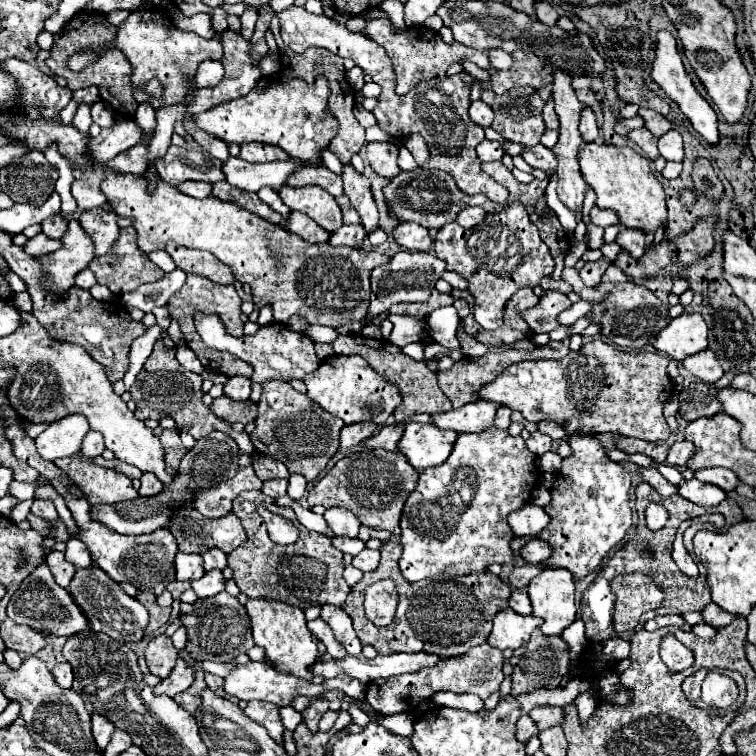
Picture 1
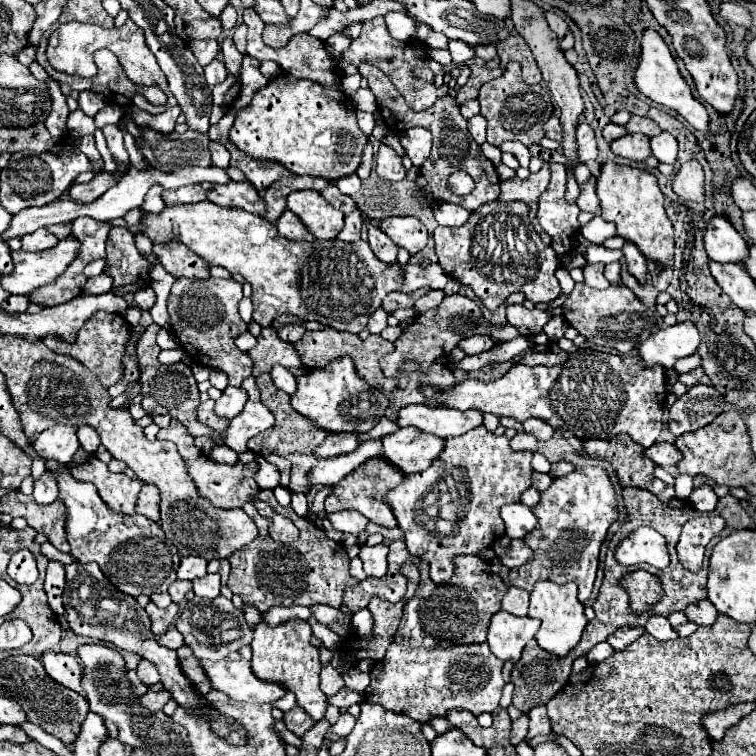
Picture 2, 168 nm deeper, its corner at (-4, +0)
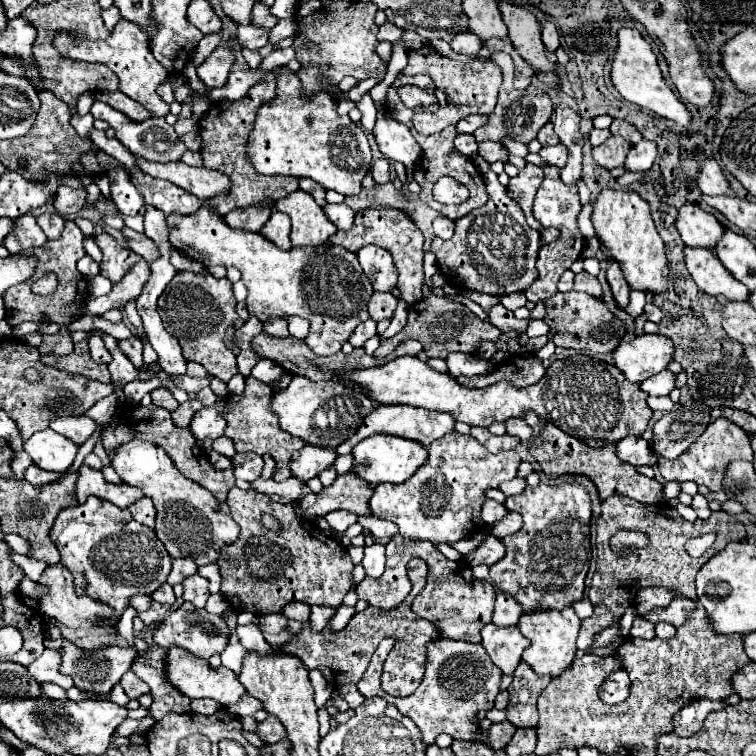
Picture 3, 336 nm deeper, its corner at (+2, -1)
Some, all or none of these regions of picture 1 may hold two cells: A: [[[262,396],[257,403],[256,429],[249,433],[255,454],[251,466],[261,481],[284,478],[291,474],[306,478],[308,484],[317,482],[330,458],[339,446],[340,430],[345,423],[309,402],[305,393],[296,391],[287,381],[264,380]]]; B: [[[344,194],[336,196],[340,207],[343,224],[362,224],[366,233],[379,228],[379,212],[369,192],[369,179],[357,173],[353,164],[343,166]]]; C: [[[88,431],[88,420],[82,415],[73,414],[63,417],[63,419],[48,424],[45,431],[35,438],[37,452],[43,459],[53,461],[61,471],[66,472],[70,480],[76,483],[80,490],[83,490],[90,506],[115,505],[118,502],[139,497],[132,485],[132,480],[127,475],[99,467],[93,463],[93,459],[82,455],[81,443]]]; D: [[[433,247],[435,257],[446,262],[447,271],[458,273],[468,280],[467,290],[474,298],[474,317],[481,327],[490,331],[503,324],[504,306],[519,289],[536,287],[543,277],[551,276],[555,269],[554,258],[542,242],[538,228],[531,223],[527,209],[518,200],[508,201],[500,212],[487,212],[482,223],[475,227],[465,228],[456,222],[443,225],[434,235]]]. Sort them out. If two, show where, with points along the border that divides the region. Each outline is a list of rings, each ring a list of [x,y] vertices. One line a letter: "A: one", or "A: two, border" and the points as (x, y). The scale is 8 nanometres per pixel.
A: two, border (255, 454), (265, 454), (279, 460), (290, 474)
B: two, border (344, 193), (353, 208), (361, 223)
C: two, border (80, 452), (56, 458), (54, 461)
D: one

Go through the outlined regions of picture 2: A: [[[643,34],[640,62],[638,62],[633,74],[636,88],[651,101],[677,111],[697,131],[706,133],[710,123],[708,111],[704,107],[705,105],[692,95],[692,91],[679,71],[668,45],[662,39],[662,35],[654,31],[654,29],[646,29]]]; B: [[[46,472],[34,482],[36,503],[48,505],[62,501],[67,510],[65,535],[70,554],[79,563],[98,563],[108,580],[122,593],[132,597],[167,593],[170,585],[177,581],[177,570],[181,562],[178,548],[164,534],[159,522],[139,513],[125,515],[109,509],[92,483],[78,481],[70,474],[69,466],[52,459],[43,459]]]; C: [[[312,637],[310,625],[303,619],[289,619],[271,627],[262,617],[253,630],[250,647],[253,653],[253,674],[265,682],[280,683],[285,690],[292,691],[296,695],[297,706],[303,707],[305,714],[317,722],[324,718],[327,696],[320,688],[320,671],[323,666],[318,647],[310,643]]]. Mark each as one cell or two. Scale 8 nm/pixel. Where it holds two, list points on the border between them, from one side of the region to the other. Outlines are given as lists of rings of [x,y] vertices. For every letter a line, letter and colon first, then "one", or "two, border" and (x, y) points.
A: one
B: two, border (46, 472), (48, 471), (54, 477), (59, 499)
C: one

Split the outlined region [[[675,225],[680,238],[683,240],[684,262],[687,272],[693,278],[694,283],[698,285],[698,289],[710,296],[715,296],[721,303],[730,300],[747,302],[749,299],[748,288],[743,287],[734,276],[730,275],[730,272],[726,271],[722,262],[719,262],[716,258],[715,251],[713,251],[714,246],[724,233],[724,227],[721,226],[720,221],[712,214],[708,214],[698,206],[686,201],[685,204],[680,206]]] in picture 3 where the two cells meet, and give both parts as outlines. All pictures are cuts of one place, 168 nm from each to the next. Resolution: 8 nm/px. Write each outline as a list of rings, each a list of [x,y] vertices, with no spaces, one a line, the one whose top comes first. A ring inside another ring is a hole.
[[[687,201],[680,206],[675,225],[683,244],[691,248],[702,247],[713,250],[724,233],[724,227],[715,216]]]
[[[684,245],[683,253],[687,272],[700,291],[715,296],[721,303],[730,300],[747,302],[748,288],[743,287],[730,272],[726,271],[722,262],[716,258],[715,251]]]

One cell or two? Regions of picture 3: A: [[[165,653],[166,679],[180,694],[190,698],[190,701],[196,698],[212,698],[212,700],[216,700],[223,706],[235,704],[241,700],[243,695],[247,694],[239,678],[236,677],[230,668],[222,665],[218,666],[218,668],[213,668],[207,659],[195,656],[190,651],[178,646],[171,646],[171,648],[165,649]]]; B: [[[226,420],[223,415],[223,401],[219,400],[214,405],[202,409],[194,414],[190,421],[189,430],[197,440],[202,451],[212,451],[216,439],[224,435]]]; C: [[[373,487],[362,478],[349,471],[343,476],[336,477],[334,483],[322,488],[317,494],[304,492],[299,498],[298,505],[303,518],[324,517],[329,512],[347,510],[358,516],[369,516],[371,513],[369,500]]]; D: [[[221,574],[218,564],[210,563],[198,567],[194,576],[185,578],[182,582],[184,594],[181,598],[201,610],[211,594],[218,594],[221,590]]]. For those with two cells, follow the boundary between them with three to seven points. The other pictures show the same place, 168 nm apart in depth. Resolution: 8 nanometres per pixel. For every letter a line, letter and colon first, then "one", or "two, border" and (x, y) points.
A: one
B: one
C: one
D: two, border (197, 572), (208, 582), (207, 590), (210, 594)

